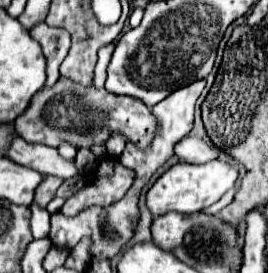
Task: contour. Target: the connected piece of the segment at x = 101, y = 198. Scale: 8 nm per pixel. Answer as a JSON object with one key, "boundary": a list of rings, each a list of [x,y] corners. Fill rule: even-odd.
{"boundary":[[[117,162],[117,168],[115,168],[115,174],[111,178],[95,178],[91,176],[85,184],[73,198],[69,198],[63,208],[61,208],[61,214],[65,216],[75,216],[79,214],[81,210],[85,208],[91,208],[91,206],[101,206],[101,208],[107,208],[111,206],[113,202],[121,200],[123,194],[131,188],[133,184],[133,178],[135,178],[135,172],[121,166]]]}

